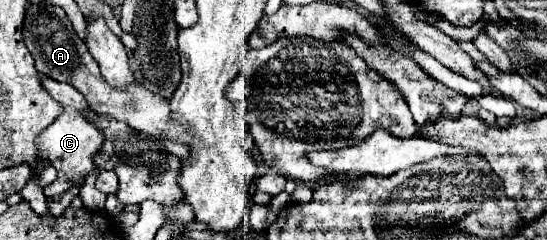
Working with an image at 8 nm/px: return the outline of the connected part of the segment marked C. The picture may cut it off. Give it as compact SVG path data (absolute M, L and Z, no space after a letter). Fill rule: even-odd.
M41 77L41 85L45 87L45 91L61 103L63 113L61 117L57 117L47 129L41 131L41 135L35 139L37 145L37 153L39 157L45 157L55 169L57 169L57 179L45 187L45 197L53 197L57 199L59 195L63 195L63 191L67 191L73 183L81 181L87 173L91 173L95 169L93 157L99 151L99 147L103 145L103 133L99 129L95 129L93 123L89 123L81 111L87 109L87 101L85 97L69 83L57 83L51 77Z

